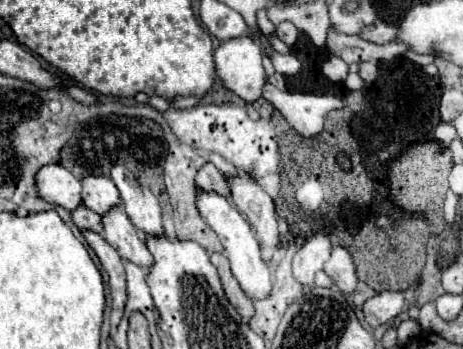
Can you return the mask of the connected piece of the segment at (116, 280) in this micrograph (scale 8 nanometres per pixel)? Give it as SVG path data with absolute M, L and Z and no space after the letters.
M83 230L83 238L85 238L87 244L95 250L97 258L101 260L103 270L109 274L109 290L111 290L111 298L113 298L111 326L117 326L119 320L121 320L121 316L123 316L123 306L125 306L125 300L127 300L123 260L121 260L121 256L115 252L115 248L111 248L97 232Z

